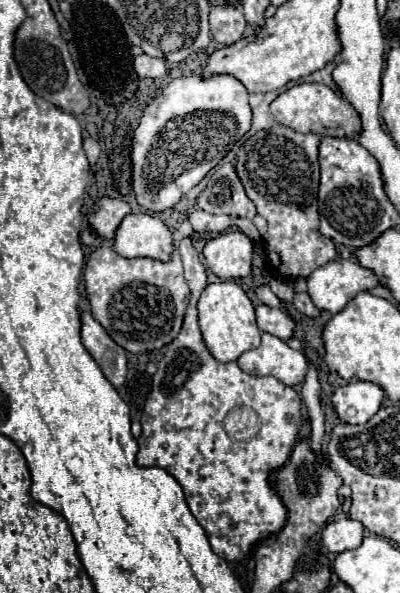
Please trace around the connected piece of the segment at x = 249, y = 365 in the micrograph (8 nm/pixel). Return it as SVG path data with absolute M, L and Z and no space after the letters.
M263 334L261 346L241 354L237 364L247 374L253 374L253 376L271 374L287 386L301 384L309 370L309 364L307 364L307 358L303 352L289 348L287 342L283 342L271 334Z

